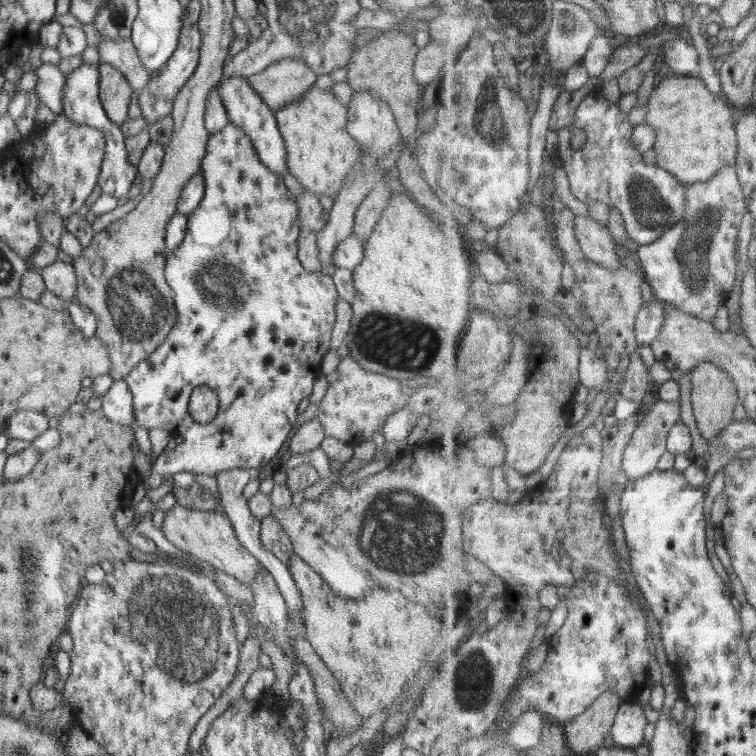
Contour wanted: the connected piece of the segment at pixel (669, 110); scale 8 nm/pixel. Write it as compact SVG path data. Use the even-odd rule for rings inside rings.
M676 75L655 88L646 122L658 129L658 163L686 184L708 182L729 166L739 165L740 112L726 94L714 92L701 76Z

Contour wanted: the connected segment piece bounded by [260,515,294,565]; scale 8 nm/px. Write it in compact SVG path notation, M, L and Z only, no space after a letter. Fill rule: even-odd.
M272 515L261 518L260 538L262 544L272 551L285 565L289 563L293 546L281 522Z

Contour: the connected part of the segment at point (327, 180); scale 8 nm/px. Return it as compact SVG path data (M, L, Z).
M314 86L297 101L275 111L287 150L289 172L314 196L323 194L335 198L361 160L362 146L346 128L347 107L333 92Z

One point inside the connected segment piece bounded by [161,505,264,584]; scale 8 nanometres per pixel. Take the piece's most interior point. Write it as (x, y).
(209, 535)

